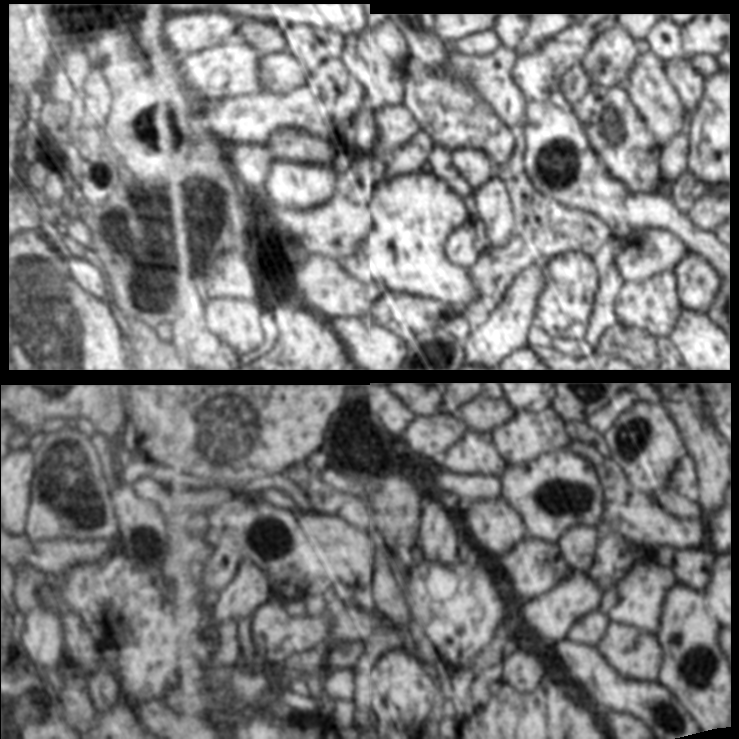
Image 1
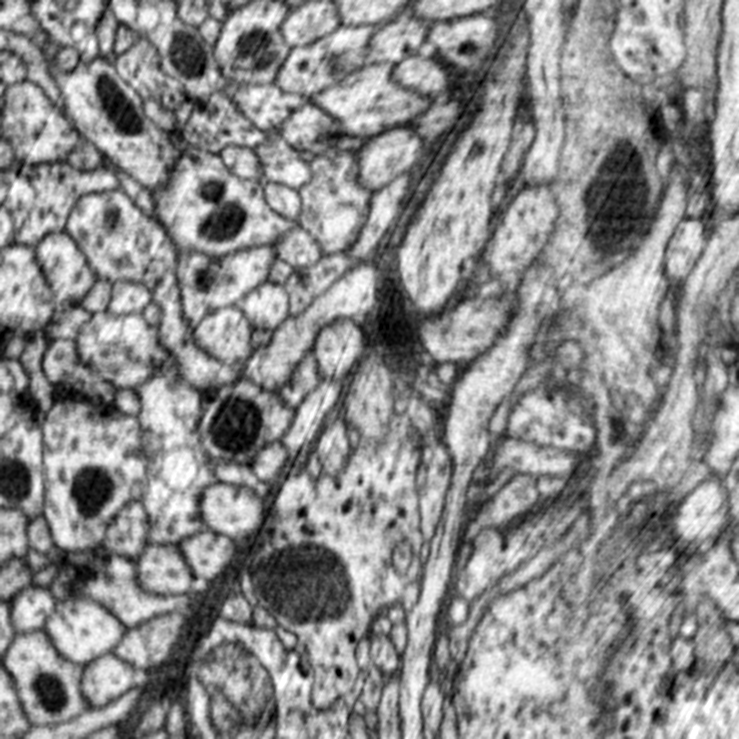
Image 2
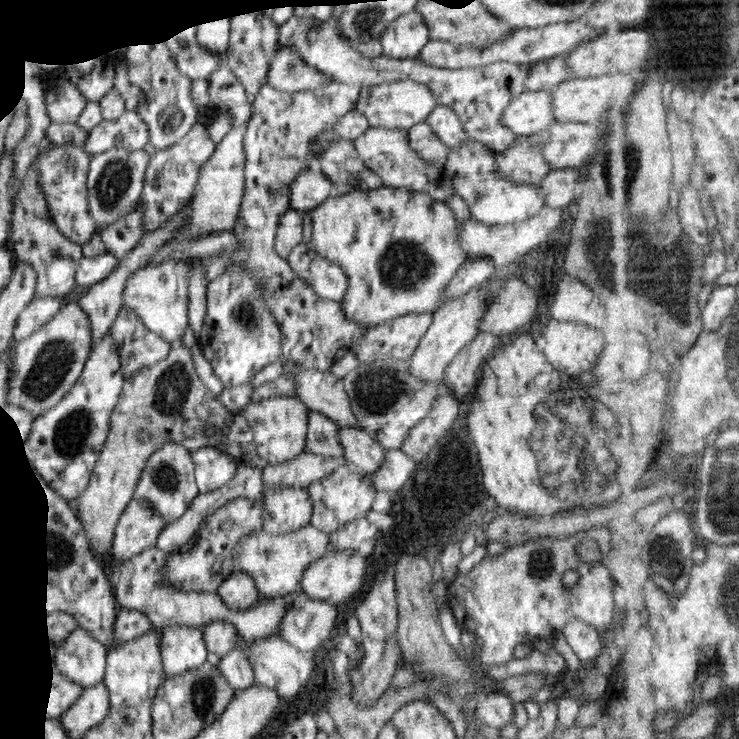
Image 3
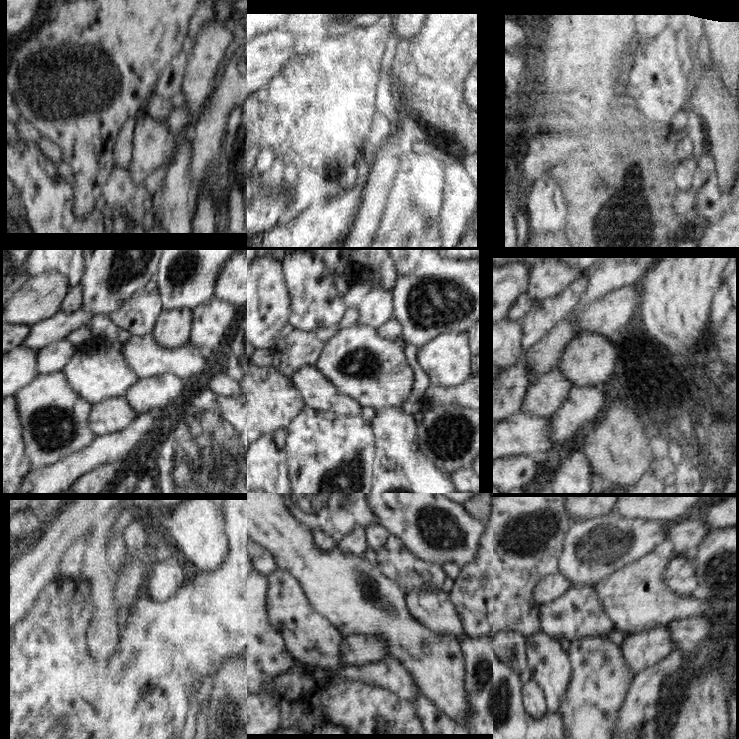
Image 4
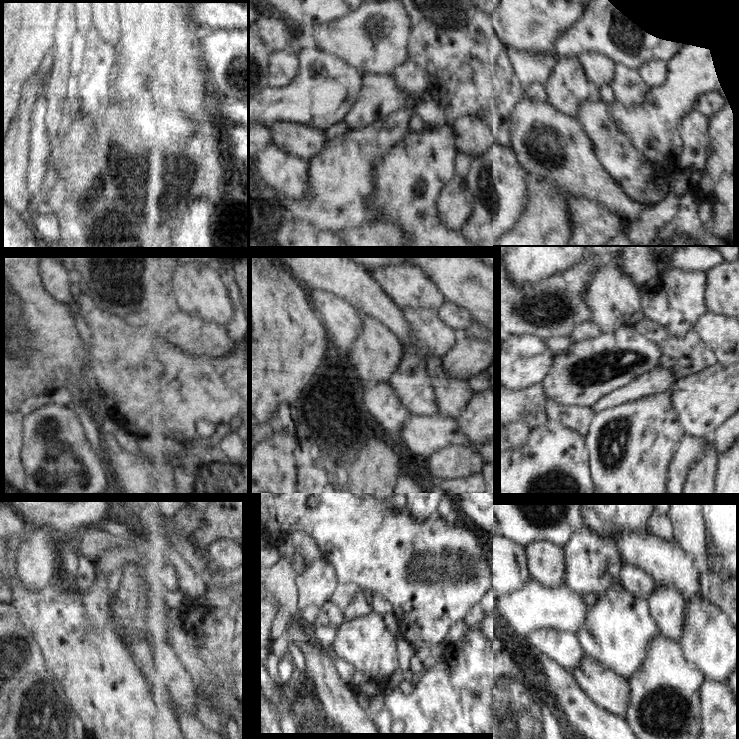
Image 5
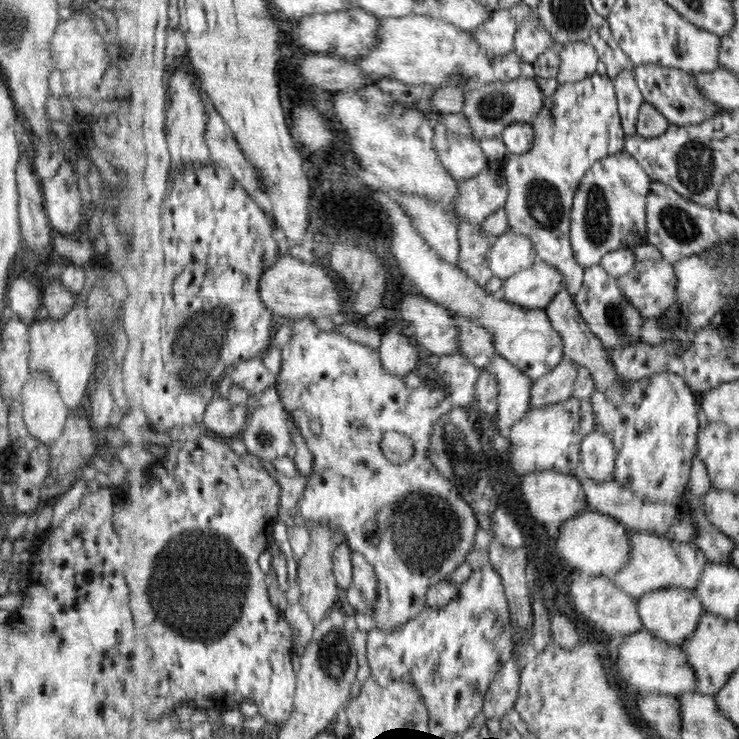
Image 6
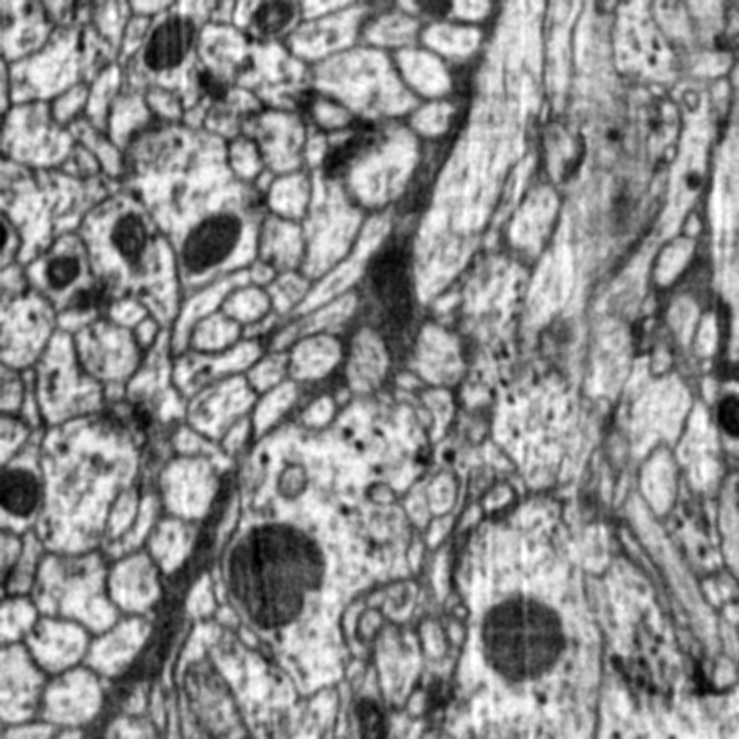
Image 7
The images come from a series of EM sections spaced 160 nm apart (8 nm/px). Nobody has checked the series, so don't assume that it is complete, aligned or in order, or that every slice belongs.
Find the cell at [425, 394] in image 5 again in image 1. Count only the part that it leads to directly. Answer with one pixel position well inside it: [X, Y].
[433, 357]

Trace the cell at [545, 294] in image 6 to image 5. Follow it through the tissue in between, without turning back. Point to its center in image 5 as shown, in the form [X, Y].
[522, 362]

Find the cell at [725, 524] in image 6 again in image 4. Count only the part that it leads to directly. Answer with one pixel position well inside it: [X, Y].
[40, 299]

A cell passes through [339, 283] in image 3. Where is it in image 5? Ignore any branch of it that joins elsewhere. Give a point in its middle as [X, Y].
[454, 204]

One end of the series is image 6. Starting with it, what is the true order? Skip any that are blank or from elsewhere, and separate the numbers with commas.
6, 7, 2, 4, 5, 1, 3

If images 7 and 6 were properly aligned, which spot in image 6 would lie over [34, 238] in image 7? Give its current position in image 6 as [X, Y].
[691, 189]

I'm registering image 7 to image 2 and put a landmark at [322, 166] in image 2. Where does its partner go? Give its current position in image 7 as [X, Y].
[340, 157]

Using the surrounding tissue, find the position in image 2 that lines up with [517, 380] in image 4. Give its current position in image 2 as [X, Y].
[291, 357]

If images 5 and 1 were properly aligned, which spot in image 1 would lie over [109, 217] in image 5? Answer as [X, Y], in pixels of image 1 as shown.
[135, 233]

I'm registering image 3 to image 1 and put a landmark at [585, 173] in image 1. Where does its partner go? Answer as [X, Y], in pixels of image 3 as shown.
[194, 218]

